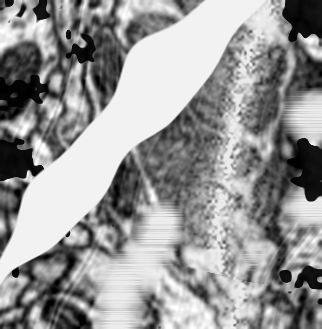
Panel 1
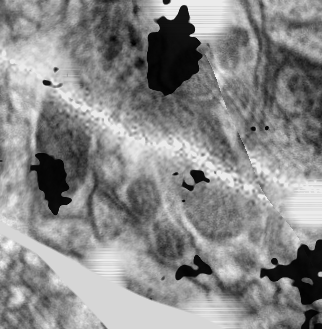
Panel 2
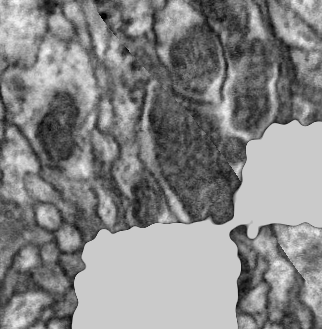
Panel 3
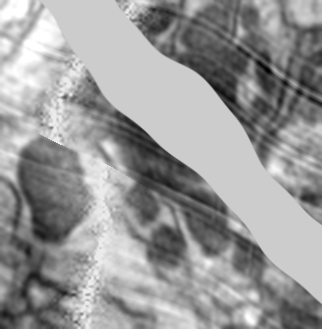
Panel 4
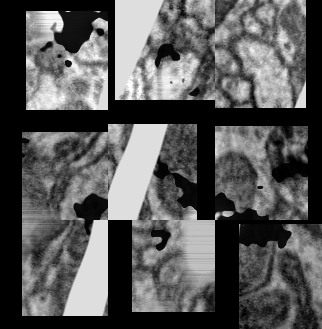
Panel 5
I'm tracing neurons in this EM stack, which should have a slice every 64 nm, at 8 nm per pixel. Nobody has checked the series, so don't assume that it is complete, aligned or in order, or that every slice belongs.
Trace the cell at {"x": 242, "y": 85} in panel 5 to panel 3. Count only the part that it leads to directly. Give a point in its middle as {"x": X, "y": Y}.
{"x": 69, "y": 239}

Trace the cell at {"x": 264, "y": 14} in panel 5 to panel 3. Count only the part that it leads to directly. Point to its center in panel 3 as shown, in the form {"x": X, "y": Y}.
{"x": 106, "y": 149}

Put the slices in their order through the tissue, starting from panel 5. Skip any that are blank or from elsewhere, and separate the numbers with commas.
5, 4, 2, 1, 3

